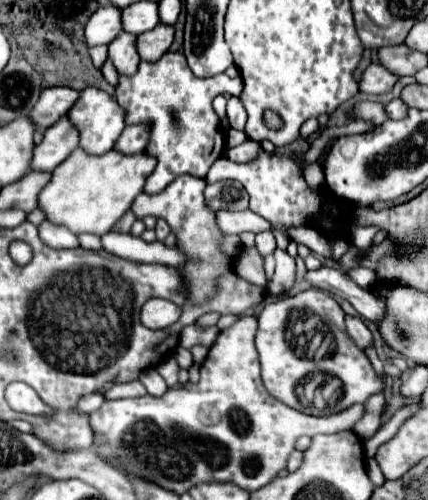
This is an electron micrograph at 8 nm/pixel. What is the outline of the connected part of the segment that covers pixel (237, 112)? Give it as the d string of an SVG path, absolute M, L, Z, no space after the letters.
M229 97L227 101L227 119L231 129L239 129L239 131L245 129L245 109L237 97Z

